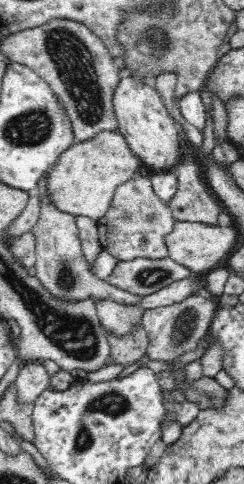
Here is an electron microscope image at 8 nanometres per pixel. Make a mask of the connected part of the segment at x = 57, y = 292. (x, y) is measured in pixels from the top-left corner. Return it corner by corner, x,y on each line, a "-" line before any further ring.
48,173
39,180
38,189
41,193
42,212
38,225
32,230
36,238
36,275
40,284
52,297
66,303
78,303
87,299
96,302
98,300
112,300
119,304
136,304
142,298
136,297
130,292
121,290
111,285
108,280
100,279
89,269
81,249
80,237
76,231
74,215
60,212
50,203
50,197
46,195
46,178

